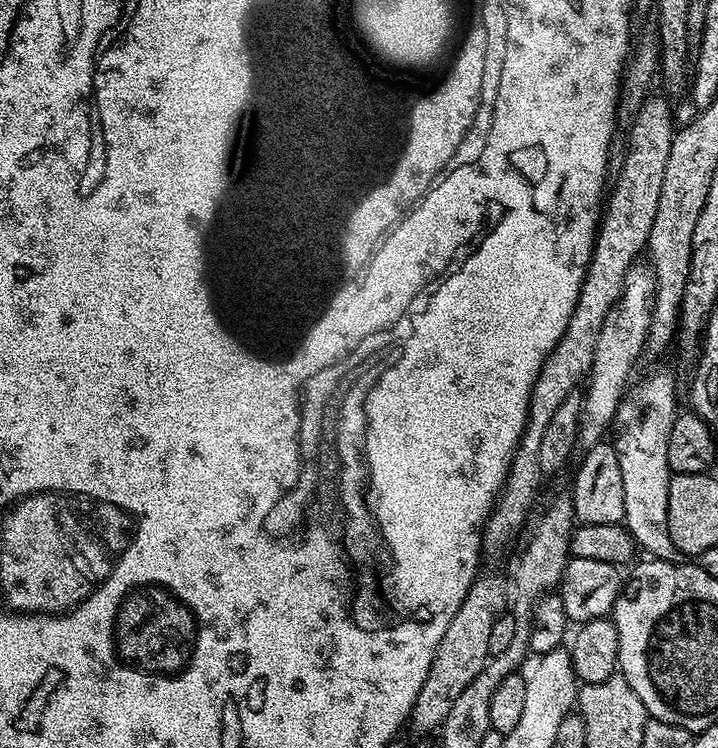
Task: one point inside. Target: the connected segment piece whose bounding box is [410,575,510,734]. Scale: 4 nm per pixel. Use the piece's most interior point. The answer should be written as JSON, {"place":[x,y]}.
{"place":[465,648]}

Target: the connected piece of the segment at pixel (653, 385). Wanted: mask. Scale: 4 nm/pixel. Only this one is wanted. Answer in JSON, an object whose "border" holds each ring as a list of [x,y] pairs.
{"border":[[[660,368],[650,373],[641,386],[629,387],[621,397],[613,420],[612,445],[618,454],[622,490],[625,491],[622,522],[635,545],[655,560],[683,564],[686,560],[684,552],[674,546],[668,528],[669,482],[672,477],[669,436],[677,414],[676,380],[668,369]]]}

